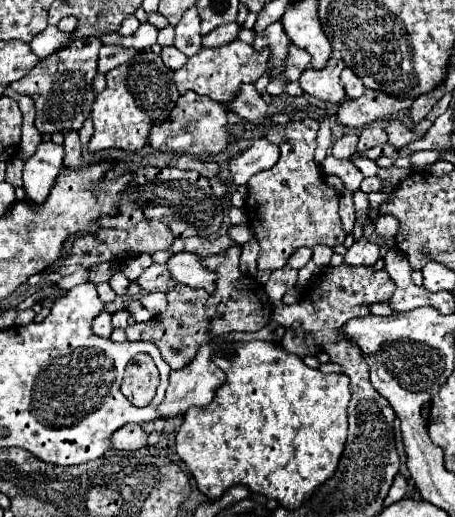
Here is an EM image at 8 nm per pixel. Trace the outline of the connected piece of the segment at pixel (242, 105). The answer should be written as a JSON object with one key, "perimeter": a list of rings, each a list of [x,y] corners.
{"perimeter":[[[253,84],[241,86],[241,92],[237,94],[237,98],[227,108],[231,112],[239,114],[245,122],[249,122],[253,126],[265,124],[265,120],[271,116],[265,100],[261,98],[261,94],[255,90]]]}

